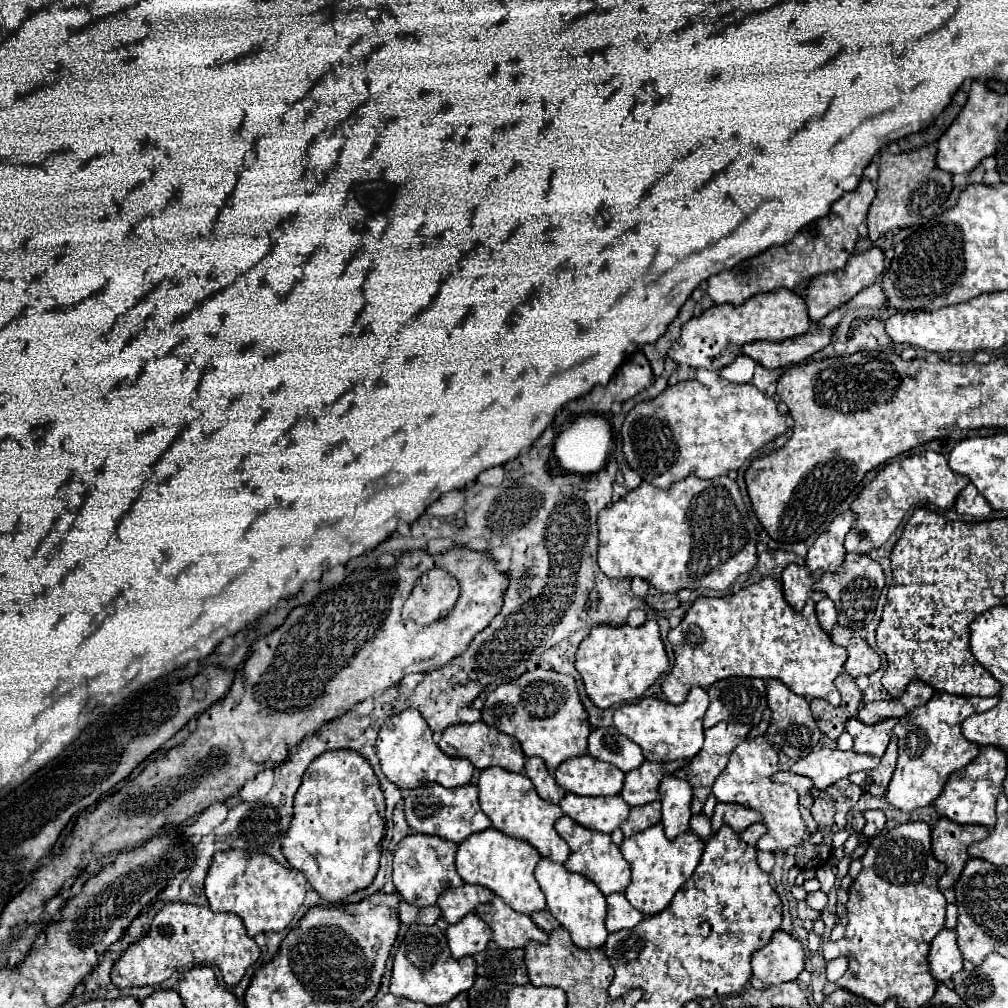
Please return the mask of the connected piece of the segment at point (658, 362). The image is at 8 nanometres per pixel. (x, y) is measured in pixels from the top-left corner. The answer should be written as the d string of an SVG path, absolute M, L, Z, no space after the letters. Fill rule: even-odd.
M670 324L668 326L668 330L666 330L666 334L658 340L658 342L654 342L654 344L646 344L644 348L642 348L642 352L644 352L644 356L648 358L648 362L650 362L650 366L652 366L652 372L654 372L654 376L660 376L662 374L662 370L664 370L664 356L666 356L666 352L668 352L668 348L676 342L676 338L680 336L680 324ZM670 326L678 326L678 328L672 328L670 330Z

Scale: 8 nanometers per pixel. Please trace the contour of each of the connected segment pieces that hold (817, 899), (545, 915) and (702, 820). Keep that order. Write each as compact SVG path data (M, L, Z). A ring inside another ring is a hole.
M818 890L818 892L808 892L808 896L806 896L806 904L808 904L810 908L822 912L822 910L826 908L826 904L828 904L828 896L826 896L822 890Z
M540 910L536 914L530 914L530 918L536 922L536 926L540 926L544 932L552 932L560 926L560 922L548 912L548 910Z
M704 814L692 816L692 820L690 820L690 830L692 830L696 836L700 836L700 840L708 840L710 834L712 834L710 820L708 820Z

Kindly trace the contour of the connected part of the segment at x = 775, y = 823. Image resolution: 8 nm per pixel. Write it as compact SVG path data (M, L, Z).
M764 736L748 738L736 746L736 750L730 754L730 760L724 768L724 772L716 778L712 792L718 802L734 802L744 804L754 810L760 810L764 816L764 824L768 832L758 840L760 850L782 850L786 852L792 846L798 846L804 840L806 824L800 816L800 804L798 794L788 784L776 784L772 776L778 770L778 752L772 748L772 744Z

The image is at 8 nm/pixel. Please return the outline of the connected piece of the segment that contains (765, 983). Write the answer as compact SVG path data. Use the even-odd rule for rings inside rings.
M776 930L770 938L770 942L754 952L752 956L752 978L750 984L754 988L770 988L770 986L780 986L784 982L794 980L800 972L804 970L804 946L798 938L784 930Z

